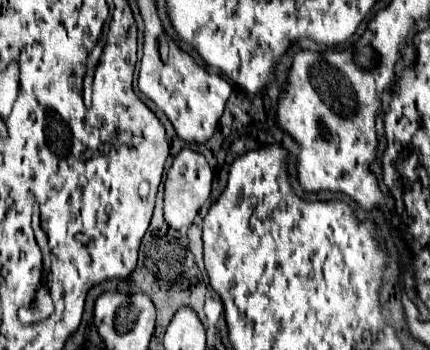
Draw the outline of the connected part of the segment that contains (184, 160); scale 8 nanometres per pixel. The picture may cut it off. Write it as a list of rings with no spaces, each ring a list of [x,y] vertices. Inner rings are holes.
[[[183,149],[175,157],[175,161],[167,173],[167,179],[165,179],[165,207],[163,207],[163,211],[165,211],[167,225],[175,231],[187,231],[193,225],[201,205],[211,197],[211,185],[213,185],[213,171],[211,171],[207,159],[201,153]]]

